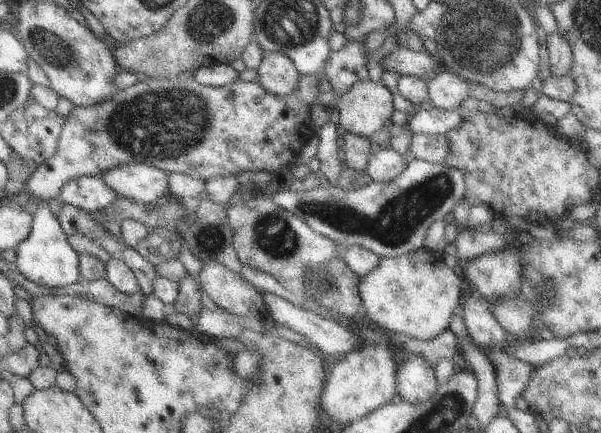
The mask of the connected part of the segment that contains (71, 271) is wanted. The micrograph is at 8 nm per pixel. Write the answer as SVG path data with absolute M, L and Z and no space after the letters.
M38 199L29 237L16 249L17 269L29 280L43 287L69 287L80 280L78 253L69 245L57 216L47 200Z

